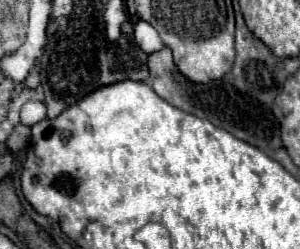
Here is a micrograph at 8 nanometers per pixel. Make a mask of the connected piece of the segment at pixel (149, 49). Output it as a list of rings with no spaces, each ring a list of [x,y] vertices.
[[[138,20],[136,26],[134,26],[134,40],[136,44],[146,52],[146,54],[152,54],[152,52],[158,52],[162,50],[162,40],[156,32],[156,28],[152,28],[148,22],[144,20]]]

